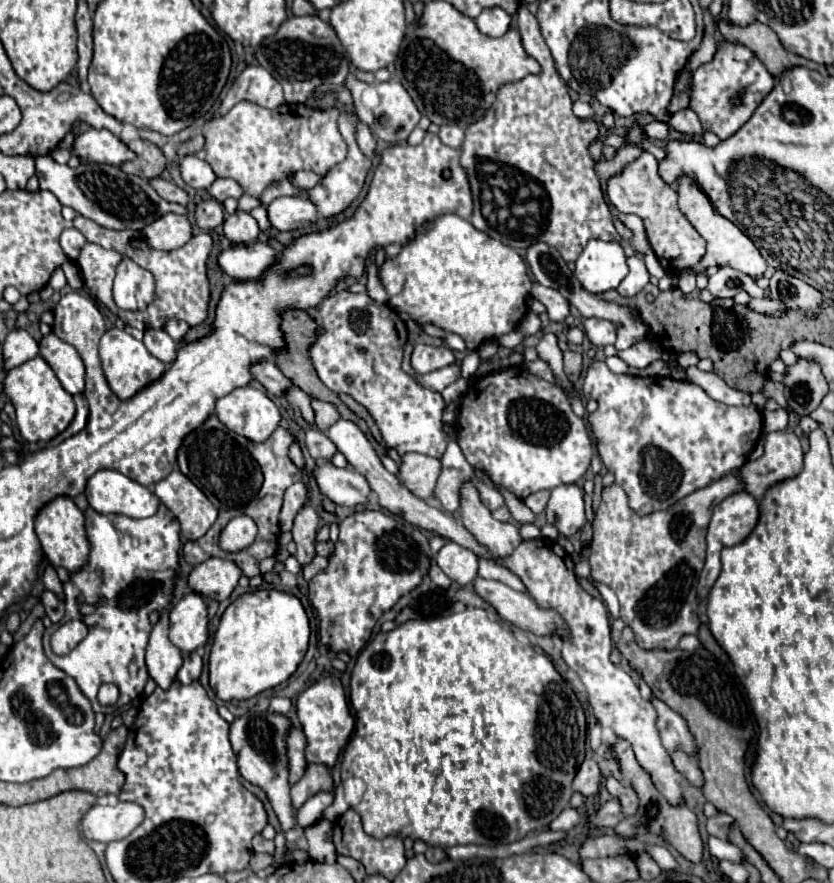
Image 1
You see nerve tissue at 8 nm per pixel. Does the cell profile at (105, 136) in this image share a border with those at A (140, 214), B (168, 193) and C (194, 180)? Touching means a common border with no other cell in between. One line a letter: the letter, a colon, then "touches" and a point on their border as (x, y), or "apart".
A: touches (101, 163)
B: apart
C: apart

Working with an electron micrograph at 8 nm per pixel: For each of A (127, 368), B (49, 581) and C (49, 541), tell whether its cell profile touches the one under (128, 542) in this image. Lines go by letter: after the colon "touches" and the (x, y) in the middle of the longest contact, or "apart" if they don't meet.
A: apart
B: touches (62, 591)
C: touches (87, 543)

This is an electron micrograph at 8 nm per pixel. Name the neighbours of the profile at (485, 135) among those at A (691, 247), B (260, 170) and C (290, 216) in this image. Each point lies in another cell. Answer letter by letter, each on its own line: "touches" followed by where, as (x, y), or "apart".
A: touches (607, 200)
B: apart
C: apart

